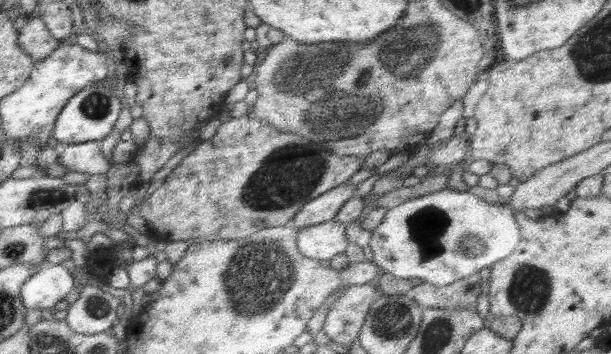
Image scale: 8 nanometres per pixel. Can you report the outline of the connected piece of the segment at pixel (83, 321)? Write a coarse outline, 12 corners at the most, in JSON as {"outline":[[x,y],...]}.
{"outline":[[93,283],[65,311],[80,334],[110,332],[120,300]]}

